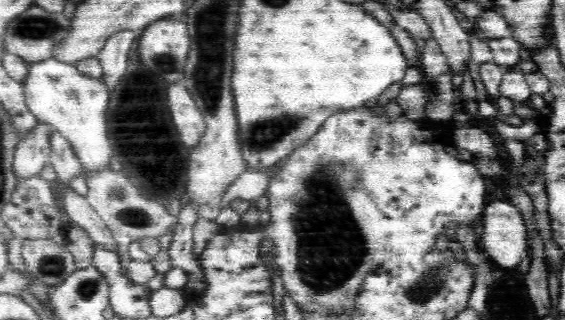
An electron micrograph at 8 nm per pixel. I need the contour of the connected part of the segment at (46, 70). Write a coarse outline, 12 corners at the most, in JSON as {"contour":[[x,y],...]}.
{"contour":[[56,56],[29,62],[24,105],[86,170],[112,162],[108,92]]}

